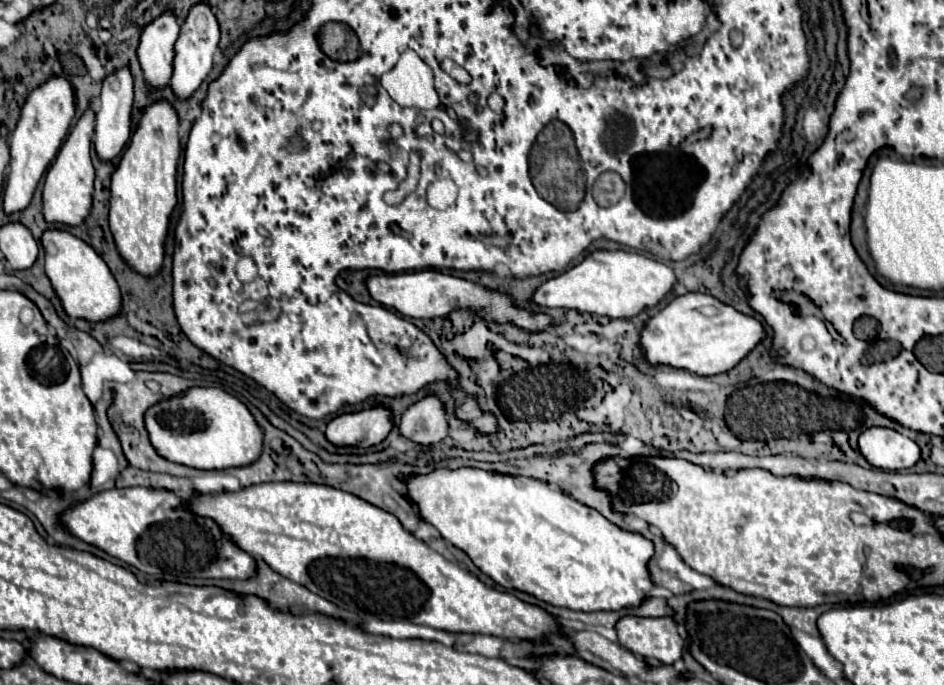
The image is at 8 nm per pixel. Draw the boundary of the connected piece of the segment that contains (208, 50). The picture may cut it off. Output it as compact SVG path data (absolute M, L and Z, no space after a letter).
M198 3L196 7L190 9L190 13L182 25L182 33L176 41L174 75L172 75L170 87L180 101L188 101L192 97L192 93L202 85L206 75L210 73L212 59L214 59L214 53L218 49L218 41L220 41L220 29L218 29L218 21L216 21L212 9L204 3Z

